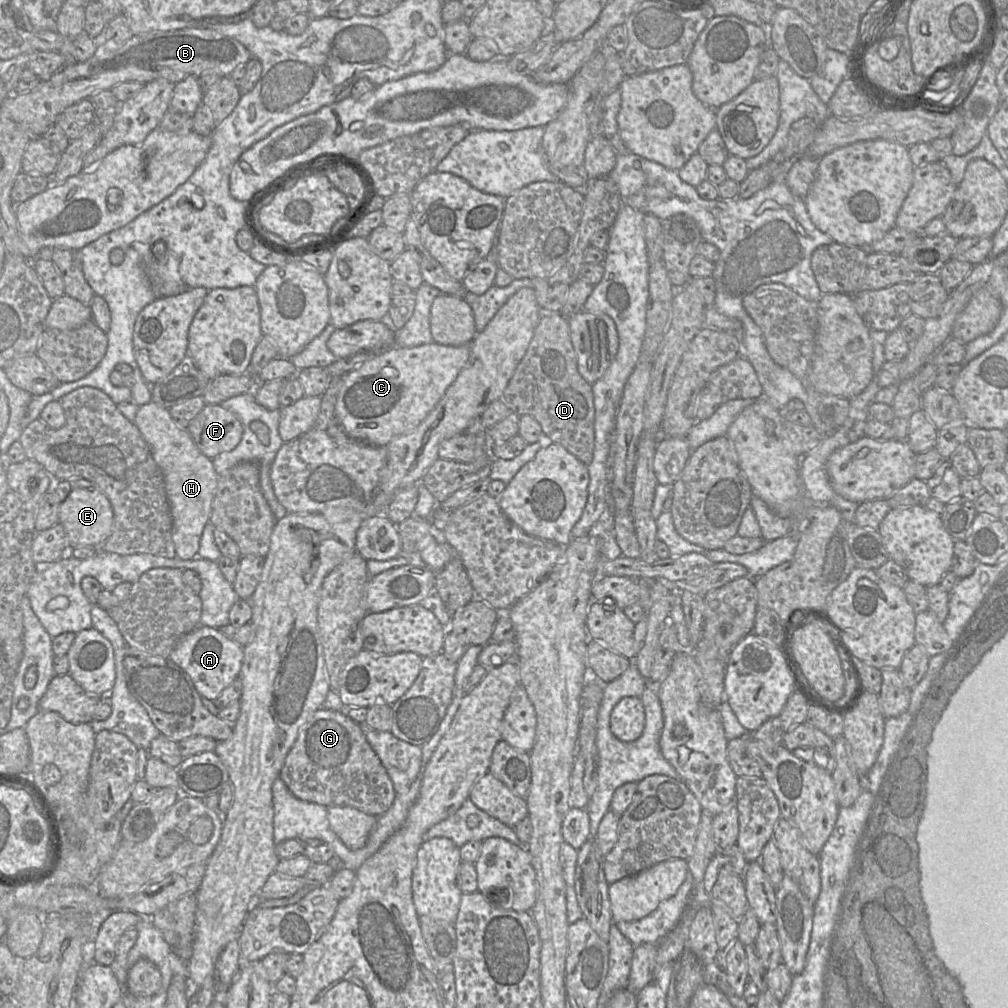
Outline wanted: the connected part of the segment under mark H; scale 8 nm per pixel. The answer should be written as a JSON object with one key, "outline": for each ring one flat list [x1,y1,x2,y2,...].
{"outline":[[154,402,139,406,134,423,149,445,152,456,164,476,176,556,183,560,198,557,200,538,205,525,209,522,218,485,219,476,212,459,198,449,186,428,174,423,167,408]]}

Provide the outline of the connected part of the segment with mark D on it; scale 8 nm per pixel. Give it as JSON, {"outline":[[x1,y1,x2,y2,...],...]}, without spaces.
{"outline":[[560,311,542,314,527,351,503,392,502,400,518,416,534,417,553,443,561,444,587,466,591,462,595,447,592,384,578,371,569,321]]}

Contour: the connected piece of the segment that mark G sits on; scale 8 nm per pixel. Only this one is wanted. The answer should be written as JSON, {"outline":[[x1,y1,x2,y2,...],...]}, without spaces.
{"outline":[[321,707,303,724,280,770,279,778,298,799,325,807,351,806,366,814,380,816,393,804,396,792,379,757,368,743,362,725,352,720,346,711]]}

